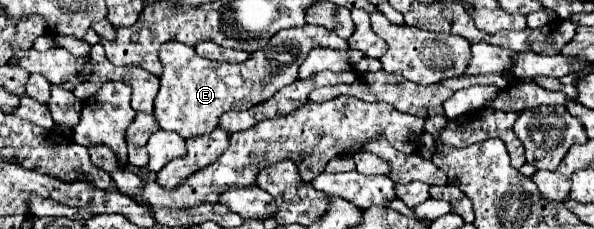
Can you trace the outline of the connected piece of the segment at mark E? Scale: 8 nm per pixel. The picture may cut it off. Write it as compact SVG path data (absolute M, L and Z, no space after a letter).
M302 25L276 33L266 49L250 55L244 63L210 61L196 55L196 51L184 43L168 41L160 47L160 61L164 73L160 75L160 91L154 101L154 117L164 131L176 131L184 139L210 133L226 111L244 111L260 101L266 101L282 87L296 81L296 73L306 55L316 47L348 49L348 41L336 33L318 27Z

